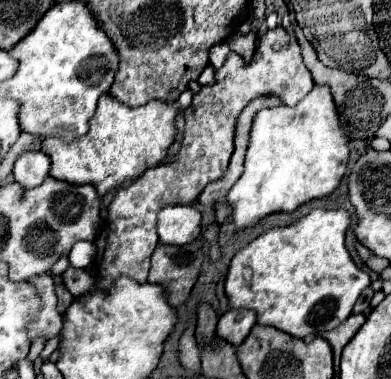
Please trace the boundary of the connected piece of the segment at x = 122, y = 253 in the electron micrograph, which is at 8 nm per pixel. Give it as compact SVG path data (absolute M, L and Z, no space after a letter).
M282 26L268 30L258 46L250 64L244 64L236 52L230 52L224 66L216 70L216 84L204 86L200 94L194 96L192 104L184 110L184 138L182 146L168 166L148 168L130 186L118 188L114 200L108 206L106 230L108 238L102 248L98 248L98 264L94 264L94 274L98 286L108 290L114 280L128 276L134 282L146 282L150 270L150 258L158 246L156 216L166 206L188 206L194 204L206 184L218 180L230 162L234 150L234 124L240 110L254 98L264 94L276 94L284 104L300 102L314 88L312 76L302 62L300 46L296 38L288 36Z

